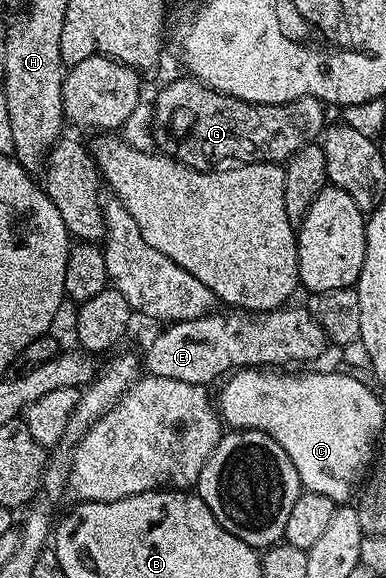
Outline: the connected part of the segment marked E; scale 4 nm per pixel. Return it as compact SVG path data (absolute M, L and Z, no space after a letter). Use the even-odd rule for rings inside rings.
M303 305L260 312L253 316L248 312L228 312L223 318L220 312L213 312L194 320L182 320L165 325L164 330L142 354L142 366L151 377L166 380L182 380L182 384L208 386L215 378L223 379L237 370L249 368L278 368L286 362L312 362L324 346L329 345L322 324Z

